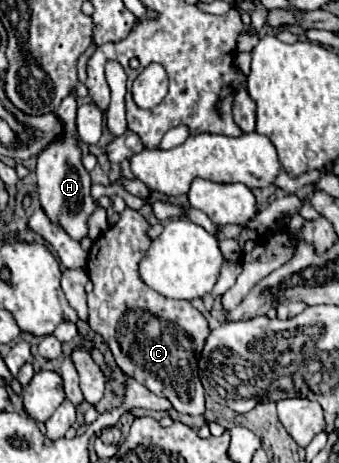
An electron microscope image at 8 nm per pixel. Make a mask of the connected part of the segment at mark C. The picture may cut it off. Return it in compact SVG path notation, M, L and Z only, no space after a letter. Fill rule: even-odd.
M126 208L120 214L120 220L108 228L90 248L88 252L88 276L94 284L94 290L88 294L88 308L90 308L90 318L88 324L94 332L98 332L106 344L110 346L114 360L118 368L136 378L142 386L146 386L152 394L164 396L170 400L174 410L180 414L192 414L200 416L204 414L204 388L198 378L198 346L204 346L204 340L208 338L208 322L206 318L186 300L172 300L156 290L148 288L140 276L138 276L138 262L144 258L150 238L146 236L148 222L136 212Z

